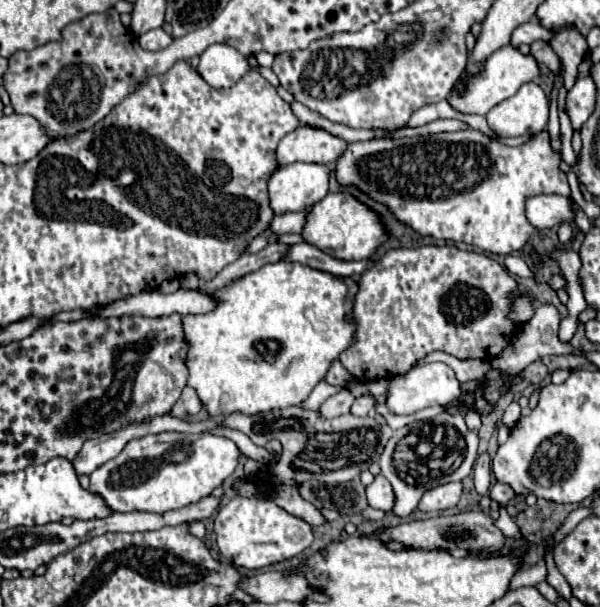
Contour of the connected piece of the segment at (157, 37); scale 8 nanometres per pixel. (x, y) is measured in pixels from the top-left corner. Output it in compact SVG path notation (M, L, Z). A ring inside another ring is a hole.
M158 27L158 29L152 29L144 35L140 35L138 41L140 41L140 47L146 51L160 51L172 43L172 37L166 35L162 27Z

